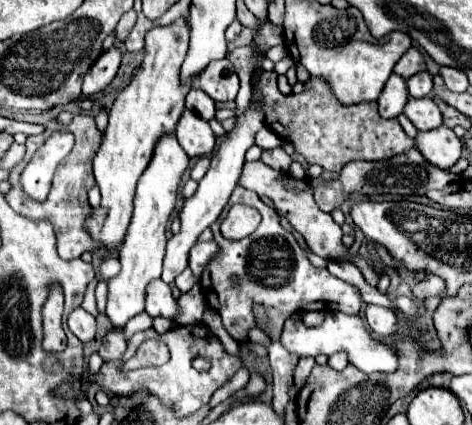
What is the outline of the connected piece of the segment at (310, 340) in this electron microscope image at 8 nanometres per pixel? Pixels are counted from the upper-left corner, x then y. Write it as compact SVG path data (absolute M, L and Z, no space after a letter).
M329 311L325 315L325 321L319 327L307 327L301 319L293 319L289 317L285 321L285 329L281 335L281 343L285 345L287 351L295 353L297 357L317 357L317 355L333 355L341 349L347 349L349 353L349 361L359 367L365 373L391 373L397 369L397 355L391 351L391 347L387 347L385 343L375 341L367 329L365 323L361 321L361 317L357 315L345 315L345 313L337 313L337 311Z

